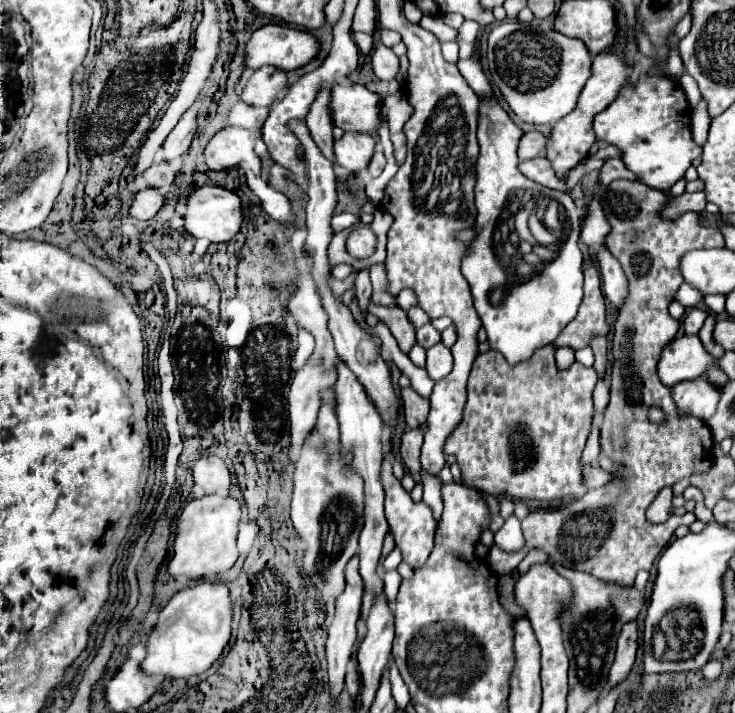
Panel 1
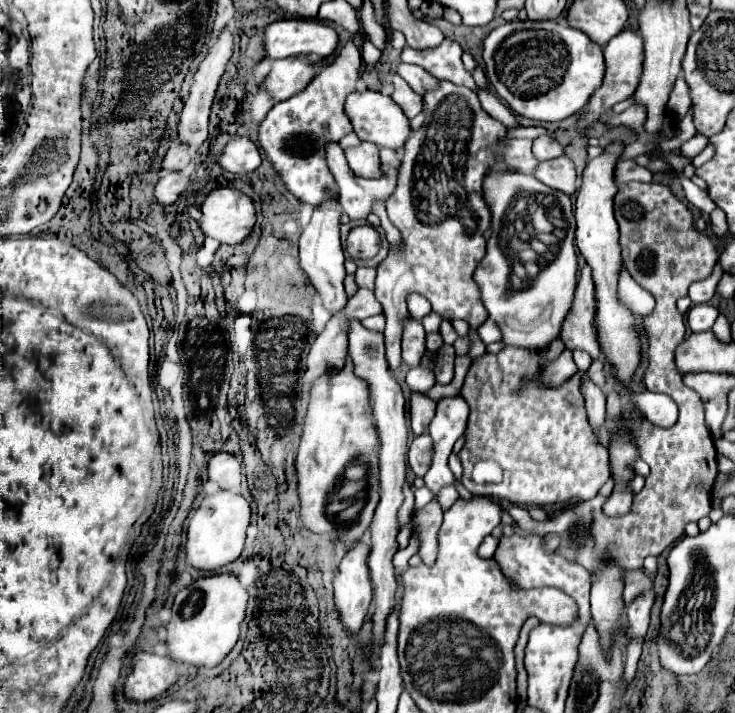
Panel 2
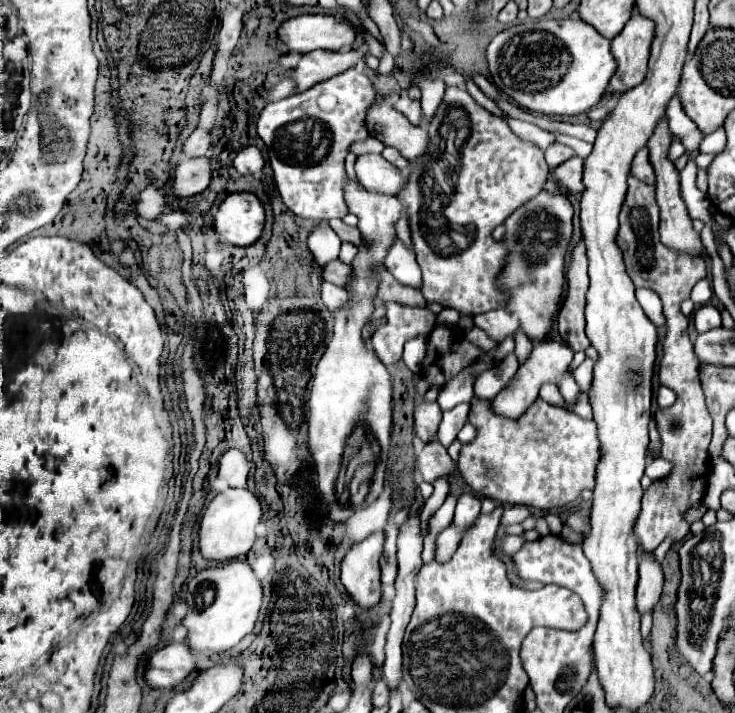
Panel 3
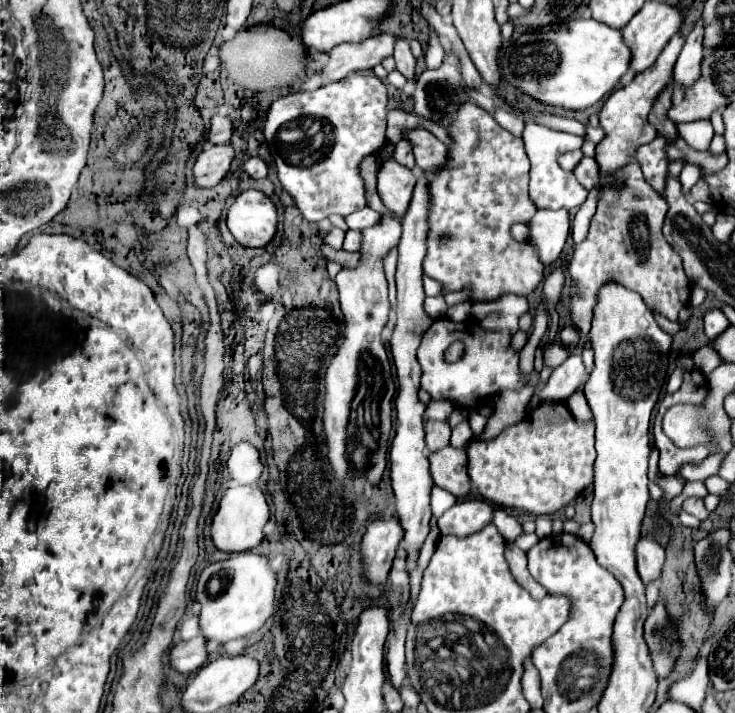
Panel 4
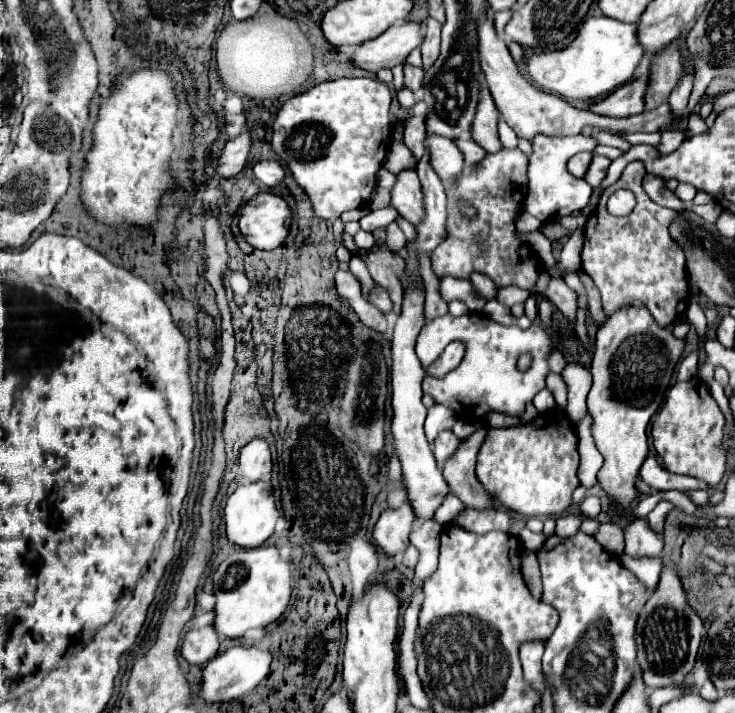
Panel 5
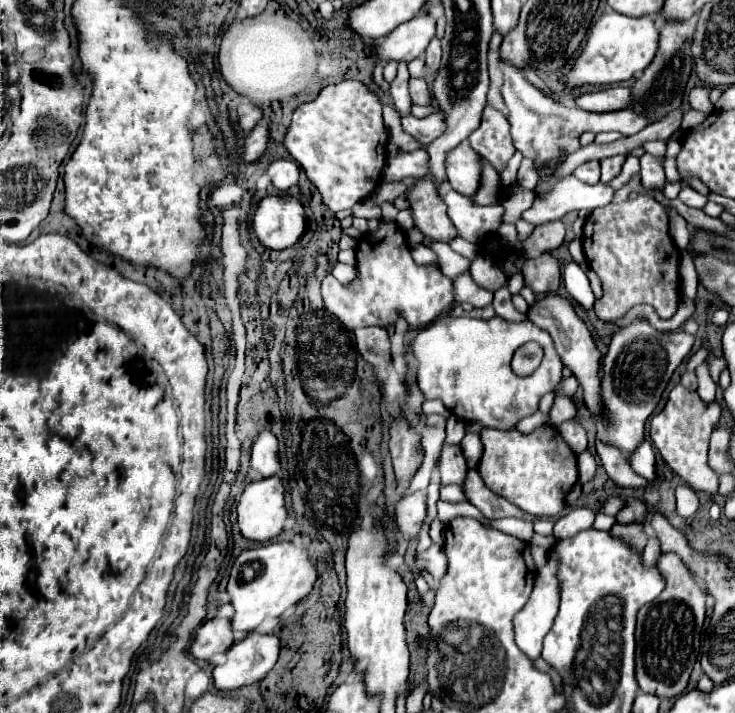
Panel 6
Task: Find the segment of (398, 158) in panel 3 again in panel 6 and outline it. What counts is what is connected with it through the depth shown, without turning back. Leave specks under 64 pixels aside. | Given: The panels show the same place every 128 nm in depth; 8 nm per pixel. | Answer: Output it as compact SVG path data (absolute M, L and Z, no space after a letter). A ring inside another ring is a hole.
M434 112L426 118L414 118L408 114L402 116L402 128L422 144L430 144L444 132L444 116L440 116L440 112Z

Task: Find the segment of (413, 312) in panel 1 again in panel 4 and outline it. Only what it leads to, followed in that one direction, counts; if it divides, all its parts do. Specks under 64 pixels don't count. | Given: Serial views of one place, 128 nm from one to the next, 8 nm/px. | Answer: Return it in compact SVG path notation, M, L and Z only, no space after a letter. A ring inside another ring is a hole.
M462 302L450 307L446 316L455 322L463 322L470 316L472 304L470 302Z

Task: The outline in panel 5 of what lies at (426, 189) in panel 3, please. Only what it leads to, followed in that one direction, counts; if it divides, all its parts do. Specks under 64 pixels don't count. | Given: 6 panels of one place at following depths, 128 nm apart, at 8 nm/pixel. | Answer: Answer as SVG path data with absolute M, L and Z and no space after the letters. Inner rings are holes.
M500 150L498 154L486 154L486 158L470 172L456 180L456 186L446 190L448 194L448 238L432 252L432 268L438 276L466 278L474 270L490 276L498 288L520 286L532 290L536 274L536 256L516 236L516 216L522 210L526 192L526 166L528 158L516 150ZM458 198L466 198L478 210L478 216L468 220L458 210Z

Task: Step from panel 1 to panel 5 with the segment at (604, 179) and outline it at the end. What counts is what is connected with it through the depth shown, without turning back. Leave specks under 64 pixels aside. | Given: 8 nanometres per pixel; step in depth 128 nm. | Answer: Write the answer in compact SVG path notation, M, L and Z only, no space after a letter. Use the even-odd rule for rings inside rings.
M670 130L670 132L664 132L658 150L660 150L662 154L668 154L668 152L676 150L676 148L684 142L684 138L686 138L686 134L684 134L682 130ZM646 174L646 176L644 176L644 190L646 190L646 194L648 194L656 204L666 206L666 208L672 208L672 210L676 210L676 212L684 212L684 210L686 210L686 204L684 204L680 198L676 198L674 192L666 190L664 184L666 184L666 182L664 182L662 178L658 178L658 176L652 176L652 174Z

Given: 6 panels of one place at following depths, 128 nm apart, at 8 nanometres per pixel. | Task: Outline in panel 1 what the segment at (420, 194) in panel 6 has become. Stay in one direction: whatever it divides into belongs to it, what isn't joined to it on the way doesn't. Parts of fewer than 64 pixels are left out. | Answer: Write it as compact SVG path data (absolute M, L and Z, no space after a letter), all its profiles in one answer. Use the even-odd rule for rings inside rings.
M346 132L340 140L336 140L334 154L342 168L356 174L368 168L368 160L374 154L374 146L376 142L372 136L358 134L358 132Z

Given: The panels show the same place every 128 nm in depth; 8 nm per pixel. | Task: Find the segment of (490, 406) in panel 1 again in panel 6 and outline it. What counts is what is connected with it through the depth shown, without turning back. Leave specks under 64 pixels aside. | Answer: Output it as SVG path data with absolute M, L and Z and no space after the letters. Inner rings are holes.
M546 424L530 434L522 434L518 430L504 432L496 428L482 428L480 438L484 454L476 470L492 492L504 496L532 516L556 516L564 510L564 496L578 480L578 464L576 454L560 438L554 426Z

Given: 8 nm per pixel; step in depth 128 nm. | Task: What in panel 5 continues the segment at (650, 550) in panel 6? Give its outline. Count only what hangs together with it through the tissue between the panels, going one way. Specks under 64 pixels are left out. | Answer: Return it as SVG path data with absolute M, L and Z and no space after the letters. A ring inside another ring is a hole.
M622 556L620 558L622 564L636 572L636 576L642 580L642 582L648 582L650 588L654 588L654 584L658 582L658 576L662 572L662 558L630 558L630 556Z

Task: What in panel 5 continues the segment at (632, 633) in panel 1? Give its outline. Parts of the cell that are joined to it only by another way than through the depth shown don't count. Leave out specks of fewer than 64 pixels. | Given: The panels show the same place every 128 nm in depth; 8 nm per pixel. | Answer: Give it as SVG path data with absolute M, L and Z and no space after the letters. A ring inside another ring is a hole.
M634 518L624 526L626 538L626 554L628 556L660 556L662 554L662 538L650 530L646 518Z

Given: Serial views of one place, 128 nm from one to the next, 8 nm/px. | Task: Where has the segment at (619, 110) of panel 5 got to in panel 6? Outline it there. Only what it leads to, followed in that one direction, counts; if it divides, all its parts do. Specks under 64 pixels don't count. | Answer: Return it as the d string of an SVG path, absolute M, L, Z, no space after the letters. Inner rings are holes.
M612 86L606 90L586 92L574 100L574 104L589 112L609 112L628 108L630 102L630 88L626 86Z

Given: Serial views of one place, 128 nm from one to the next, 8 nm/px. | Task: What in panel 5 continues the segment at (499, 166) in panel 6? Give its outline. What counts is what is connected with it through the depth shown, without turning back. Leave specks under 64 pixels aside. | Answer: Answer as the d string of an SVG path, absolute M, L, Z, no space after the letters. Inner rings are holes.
M484 84L480 92L480 104L476 110L476 118L472 124L472 138L486 152L500 152L502 148L502 142L498 138L498 120L500 120L500 112L488 92L488 86Z

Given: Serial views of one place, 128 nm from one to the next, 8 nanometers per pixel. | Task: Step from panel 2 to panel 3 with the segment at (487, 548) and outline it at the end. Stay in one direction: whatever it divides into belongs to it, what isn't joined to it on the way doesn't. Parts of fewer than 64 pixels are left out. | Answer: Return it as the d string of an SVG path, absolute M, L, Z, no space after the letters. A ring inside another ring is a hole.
M506 536L502 548L504 548L506 554L512 554L512 552L518 552L524 542L528 542L524 536Z

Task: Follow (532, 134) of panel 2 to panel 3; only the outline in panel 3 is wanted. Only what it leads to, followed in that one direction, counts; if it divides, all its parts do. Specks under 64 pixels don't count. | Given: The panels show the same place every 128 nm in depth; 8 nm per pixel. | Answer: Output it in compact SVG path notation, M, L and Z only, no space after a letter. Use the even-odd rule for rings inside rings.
M556 134L556 138L558 138L558 142L562 142L562 144L570 146L570 148L580 156L580 158L586 158L586 156L592 152L593 145L588 144L588 142L582 142L582 140L578 140L578 138L562 136L562 134Z

